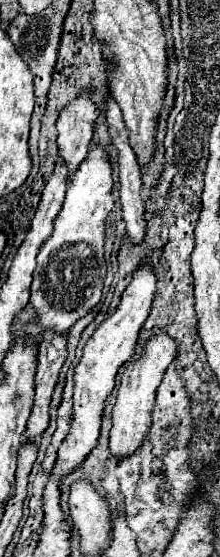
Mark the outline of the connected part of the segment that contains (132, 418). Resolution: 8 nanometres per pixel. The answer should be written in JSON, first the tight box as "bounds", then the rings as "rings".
{"bounds":[109,331,177,459],"rings":[[[157,331],[157,335],[151,335],[149,341],[145,343],[141,357],[125,369],[117,391],[117,401],[113,407],[113,427],[109,437],[109,449],[117,459],[123,459],[133,451],[137,451],[137,447],[145,439],[151,427],[151,409],[155,405],[155,391],[165,375],[165,369],[175,357],[177,357],[177,343],[173,343],[173,339],[163,331]]]}

